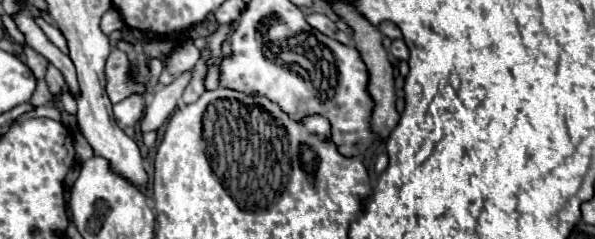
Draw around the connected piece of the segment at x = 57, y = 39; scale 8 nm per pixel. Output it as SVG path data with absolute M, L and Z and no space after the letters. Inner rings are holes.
M35 18L35 22L37 22L37 26L41 26L41 30L45 32L45 36L63 52L63 54L69 54L69 48L67 48L67 40L65 40L65 36L59 32L59 28L55 28L55 26L51 26L49 22L45 22L43 18Z

